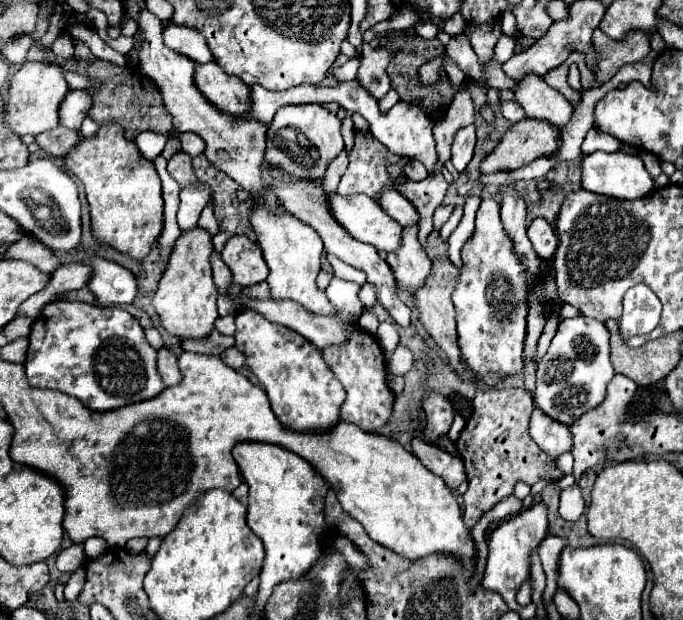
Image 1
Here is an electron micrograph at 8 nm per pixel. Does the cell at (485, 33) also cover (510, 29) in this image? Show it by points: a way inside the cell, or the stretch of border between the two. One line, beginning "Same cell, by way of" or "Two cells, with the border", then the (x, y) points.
Two cells, with the border (499, 20), (503, 35)

